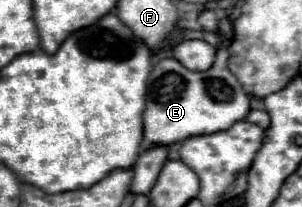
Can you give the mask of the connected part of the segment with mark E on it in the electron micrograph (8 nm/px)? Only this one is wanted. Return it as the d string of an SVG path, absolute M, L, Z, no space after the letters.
M222 42L218 46L216 62L206 72L192 72L174 58L164 58L152 68L148 78L146 110L142 116L144 120L142 150L148 150L148 146L170 146L190 136L226 130L248 114L250 100L226 66L228 64L226 48L228 42Z

